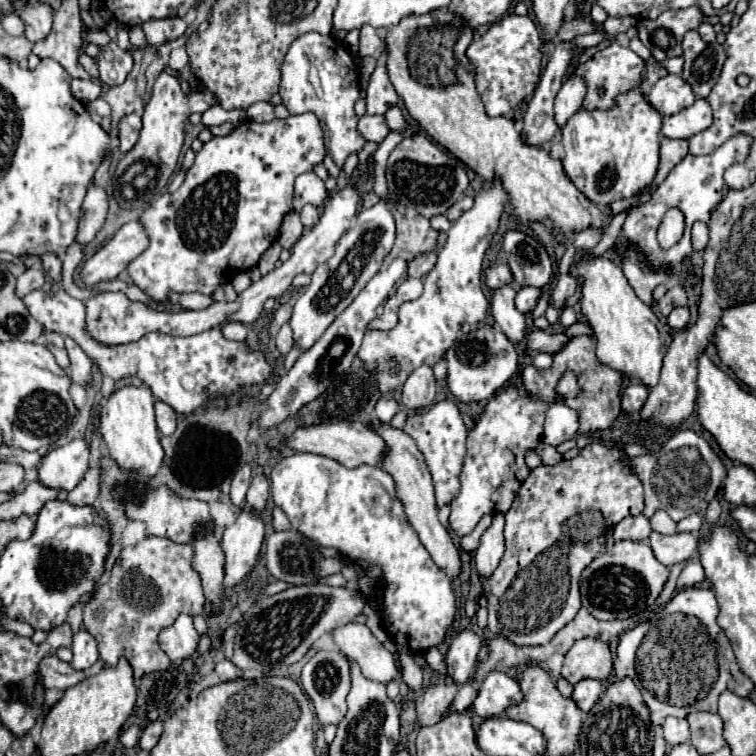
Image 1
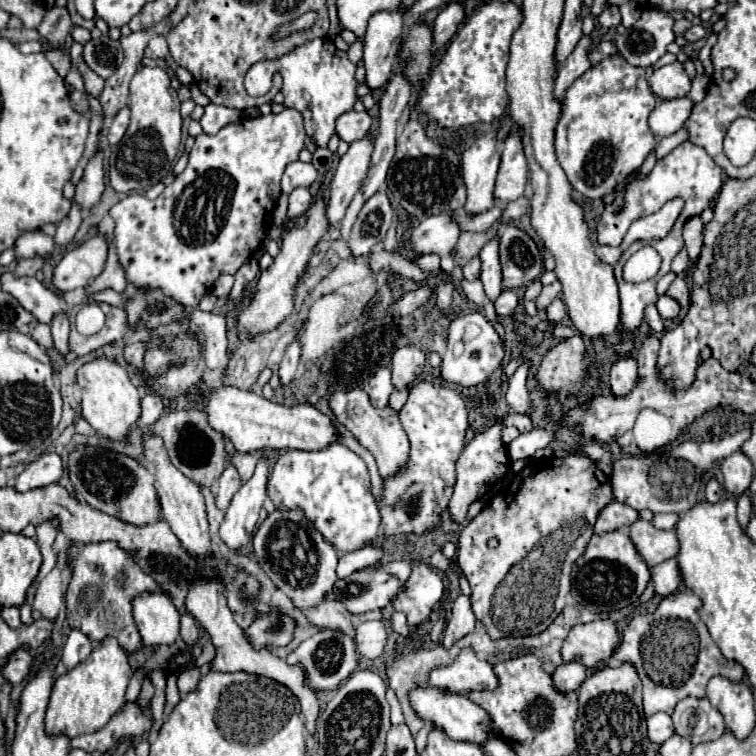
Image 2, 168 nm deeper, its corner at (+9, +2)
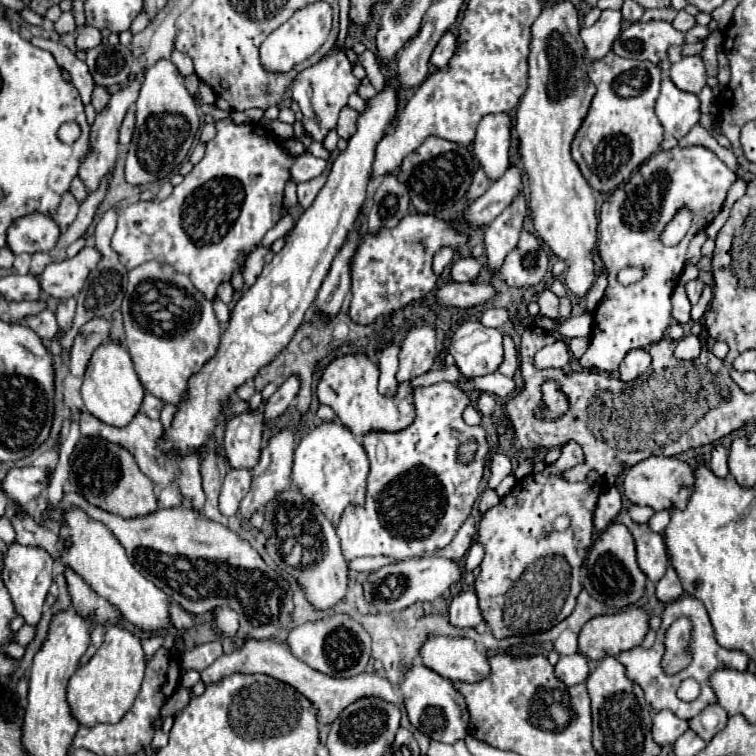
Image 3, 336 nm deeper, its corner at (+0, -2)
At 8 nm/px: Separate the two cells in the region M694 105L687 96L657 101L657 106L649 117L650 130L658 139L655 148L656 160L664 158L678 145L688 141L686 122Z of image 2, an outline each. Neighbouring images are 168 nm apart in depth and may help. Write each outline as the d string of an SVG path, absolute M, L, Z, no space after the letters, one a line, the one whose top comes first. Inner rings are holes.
M687 96L676 99L658 100L654 111L650 113L649 127L657 139L670 136L686 127L695 103Z
M680 128L678 132L670 136L665 136L665 138L659 139L657 141L657 146L655 148L655 158L660 160L670 154L674 148L677 148L678 145L688 141L688 129Z

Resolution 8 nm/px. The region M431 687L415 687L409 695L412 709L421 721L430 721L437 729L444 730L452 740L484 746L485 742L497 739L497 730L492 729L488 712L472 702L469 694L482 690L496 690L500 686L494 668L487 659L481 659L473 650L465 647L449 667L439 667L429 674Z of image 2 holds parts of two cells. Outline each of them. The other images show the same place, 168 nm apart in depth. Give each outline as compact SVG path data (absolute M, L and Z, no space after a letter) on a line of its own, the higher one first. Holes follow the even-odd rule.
M467 647L449 667L432 670L429 682L431 687L464 696L476 691L496 690L500 686L493 666Z
M415 687L409 695L412 709L421 721L430 721L437 729L444 730L452 740L484 746L485 742L497 739L497 730L492 729L488 712L472 702L469 695L440 690L439 687Z

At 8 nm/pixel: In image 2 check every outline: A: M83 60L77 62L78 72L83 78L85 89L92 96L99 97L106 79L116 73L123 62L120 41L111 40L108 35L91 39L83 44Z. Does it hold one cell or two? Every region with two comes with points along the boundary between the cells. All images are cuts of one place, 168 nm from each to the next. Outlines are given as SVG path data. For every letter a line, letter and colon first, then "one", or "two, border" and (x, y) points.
A: two, border (83, 59), (93, 70), (104, 81)

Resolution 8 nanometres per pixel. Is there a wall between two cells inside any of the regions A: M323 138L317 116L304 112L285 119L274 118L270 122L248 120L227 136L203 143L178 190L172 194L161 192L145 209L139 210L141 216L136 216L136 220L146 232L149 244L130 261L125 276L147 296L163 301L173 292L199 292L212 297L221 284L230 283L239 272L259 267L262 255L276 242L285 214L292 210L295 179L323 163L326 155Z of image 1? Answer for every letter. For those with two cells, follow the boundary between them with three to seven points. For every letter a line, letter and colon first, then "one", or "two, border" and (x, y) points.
A: one

